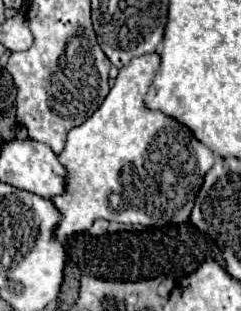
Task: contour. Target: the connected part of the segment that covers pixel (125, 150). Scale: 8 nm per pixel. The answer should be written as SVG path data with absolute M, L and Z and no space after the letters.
M157 52L133 58L129 66L119 70L113 88L109 90L105 102L97 108L97 112L81 126L69 130L65 150L59 154L59 162L67 168L67 190L65 194L53 198L53 204L63 214L61 226L57 226L57 240L63 242L73 234L87 232L99 218L107 222L143 226L183 224L189 220L201 182L207 170L213 166L213 152L205 144L201 144L185 124L145 106L145 94L149 92L159 66L161 56Z

